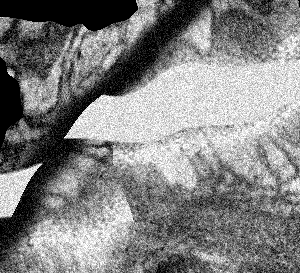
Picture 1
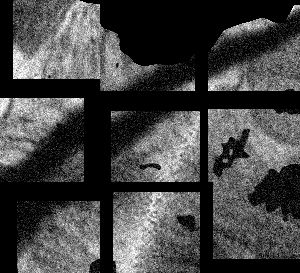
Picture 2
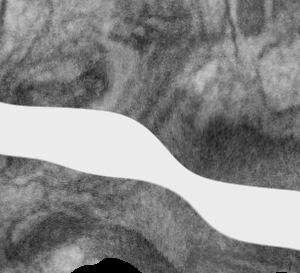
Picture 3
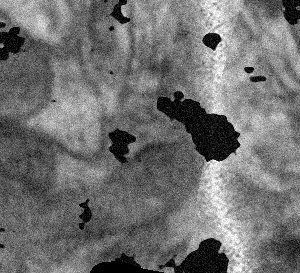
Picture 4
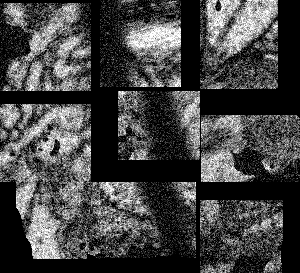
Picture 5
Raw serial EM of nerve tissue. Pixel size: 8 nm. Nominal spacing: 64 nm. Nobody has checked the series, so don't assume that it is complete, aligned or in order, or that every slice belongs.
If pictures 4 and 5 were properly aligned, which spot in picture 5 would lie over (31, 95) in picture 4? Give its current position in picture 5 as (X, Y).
(267, 137)

